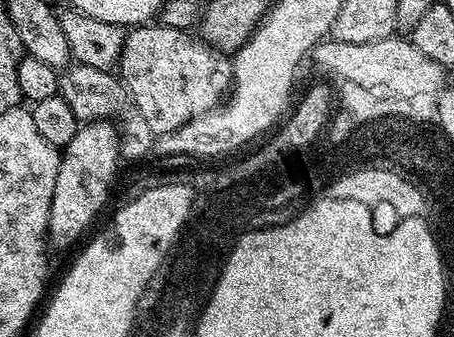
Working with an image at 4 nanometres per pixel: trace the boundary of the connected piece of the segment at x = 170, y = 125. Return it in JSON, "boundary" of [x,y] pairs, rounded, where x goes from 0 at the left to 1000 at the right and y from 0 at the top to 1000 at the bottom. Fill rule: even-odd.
{"boundary":[[[352,71],[297,77],[278,98],[264,208],[302,312],[300,335],[324,356],[324,380],[341,404],[385,392],[403,368],[478,323],[513,252],[513,190],[493,157],[452,134],[419,92]]]}

